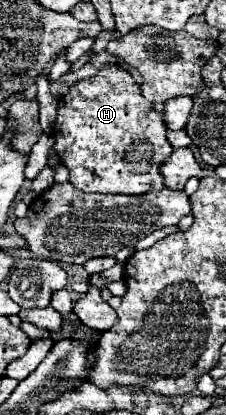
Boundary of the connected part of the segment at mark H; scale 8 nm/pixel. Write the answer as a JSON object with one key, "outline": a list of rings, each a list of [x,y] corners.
{"outline":[[[104,67],[98,75],[78,81],[64,97],[60,97],[52,135],[56,139],[54,149],[58,157],[70,169],[70,183],[84,193],[142,195],[152,189],[164,189],[160,165],[174,151],[166,139],[164,121],[154,111],[152,103],[142,97],[132,75],[120,67]]]}

